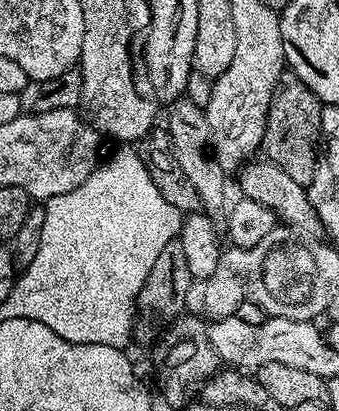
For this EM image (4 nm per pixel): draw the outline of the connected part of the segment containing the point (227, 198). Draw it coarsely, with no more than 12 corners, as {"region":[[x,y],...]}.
{"region":[[169,110],[174,156],[218,236],[245,197],[211,151],[207,111]]}

